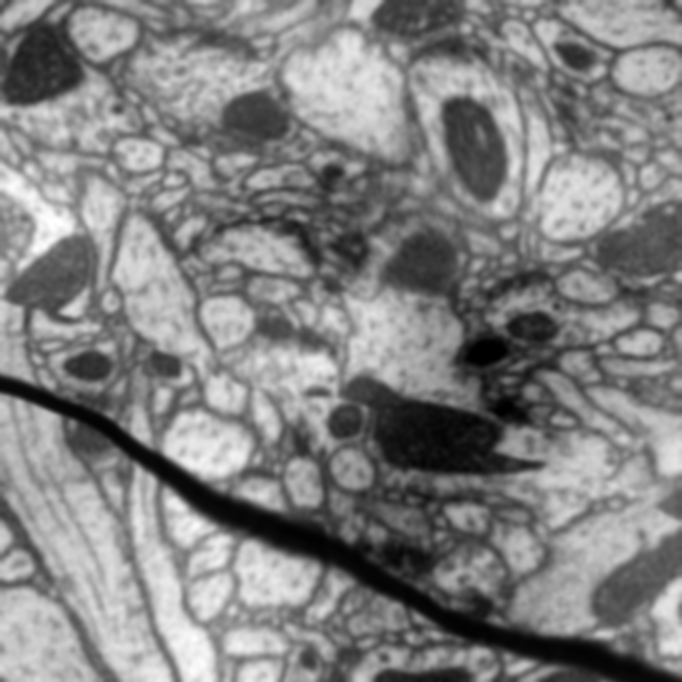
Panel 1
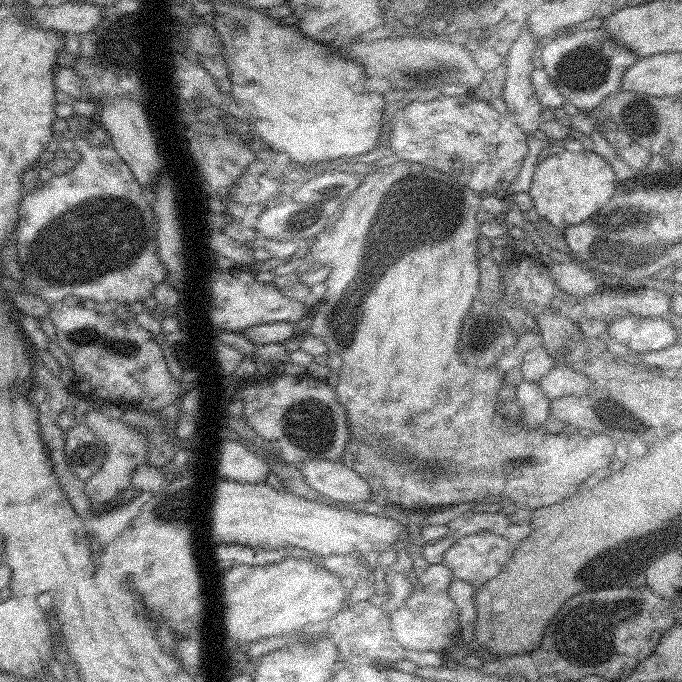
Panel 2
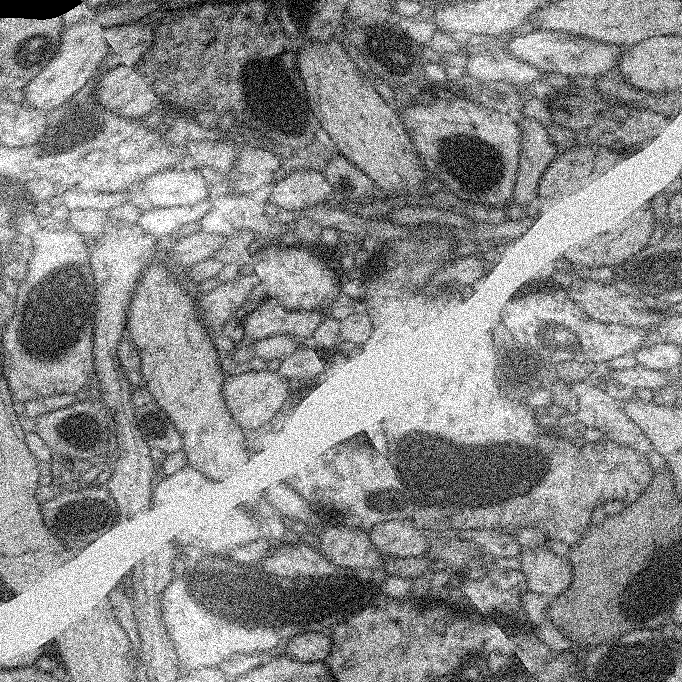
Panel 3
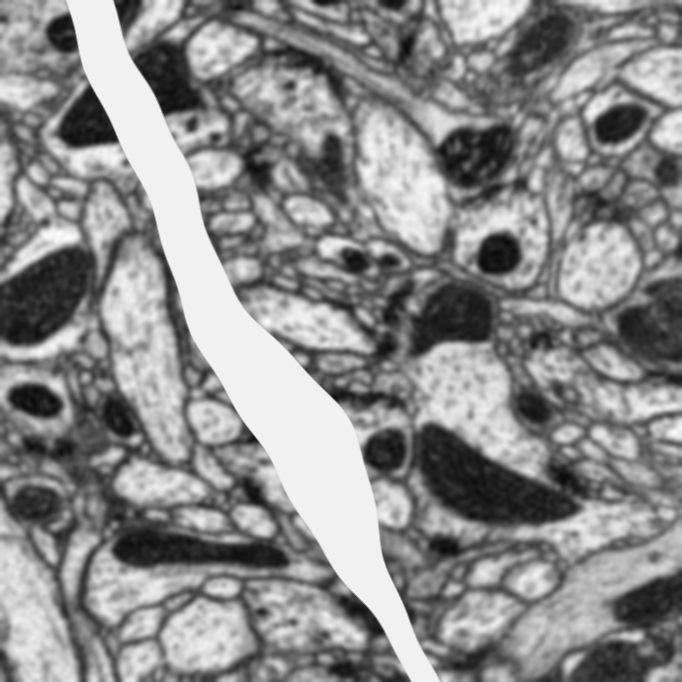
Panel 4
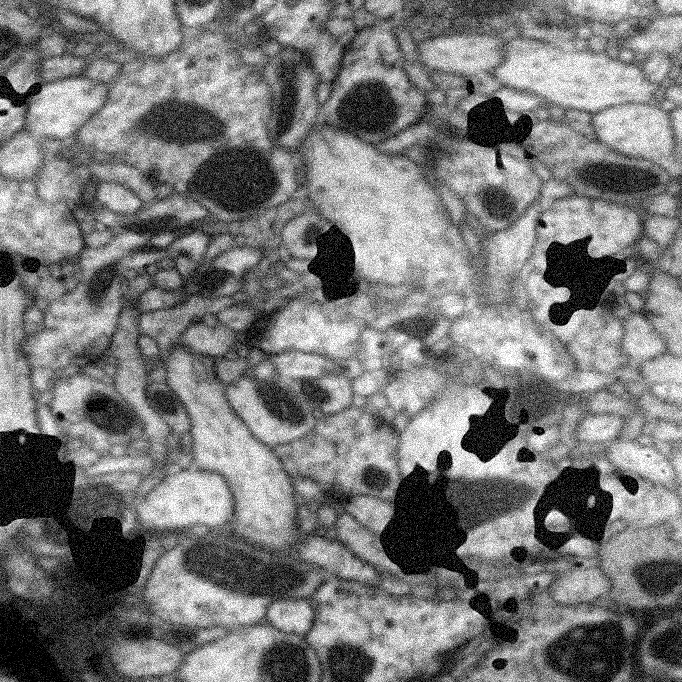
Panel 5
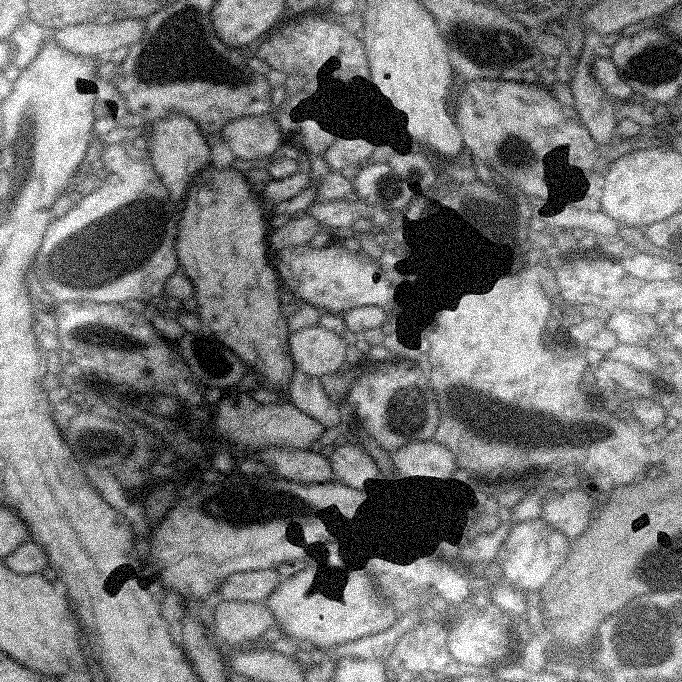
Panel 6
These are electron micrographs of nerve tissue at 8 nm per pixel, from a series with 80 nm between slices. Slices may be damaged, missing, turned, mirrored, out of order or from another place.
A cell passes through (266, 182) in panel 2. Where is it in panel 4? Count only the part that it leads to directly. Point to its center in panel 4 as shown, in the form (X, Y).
(312, 212)

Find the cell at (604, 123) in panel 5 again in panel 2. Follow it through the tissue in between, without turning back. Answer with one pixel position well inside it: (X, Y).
(662, 76)

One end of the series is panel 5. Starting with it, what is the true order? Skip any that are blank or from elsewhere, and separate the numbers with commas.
5, 3, 1, 4, 6, 2

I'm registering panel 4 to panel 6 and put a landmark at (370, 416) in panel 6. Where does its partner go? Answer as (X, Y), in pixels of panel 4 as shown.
(270, 485)

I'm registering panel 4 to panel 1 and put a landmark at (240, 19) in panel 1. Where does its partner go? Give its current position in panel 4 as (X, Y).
(337, 50)

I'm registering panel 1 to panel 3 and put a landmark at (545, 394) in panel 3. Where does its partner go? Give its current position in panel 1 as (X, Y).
(506, 376)

